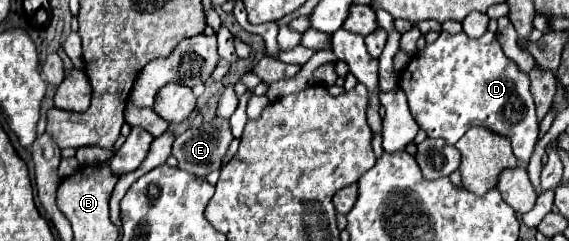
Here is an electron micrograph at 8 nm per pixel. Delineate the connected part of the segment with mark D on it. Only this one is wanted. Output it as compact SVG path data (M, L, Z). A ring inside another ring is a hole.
M441 32L433 44L427 44L425 50L417 52L399 78L401 90L407 94L409 110L417 124L427 132L429 138L445 138L449 144L455 144L469 126L485 126L497 134L503 134L511 140L513 154L519 162L527 164L535 144L539 140L539 122L535 112L535 102L529 92L529 74L519 70L519 66L507 58L501 50L495 34L485 32L479 40L471 40L465 32L447 34Z

